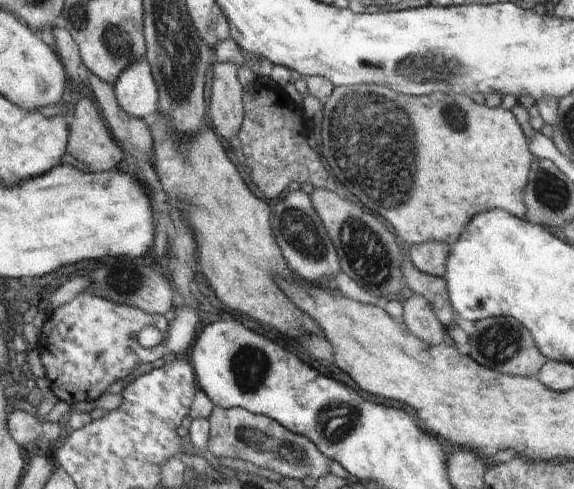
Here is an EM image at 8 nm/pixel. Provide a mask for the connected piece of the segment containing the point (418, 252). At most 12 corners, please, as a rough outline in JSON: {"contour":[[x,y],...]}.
{"contour":[[427,241],[411,245],[416,269],[442,278],[450,246]]}

